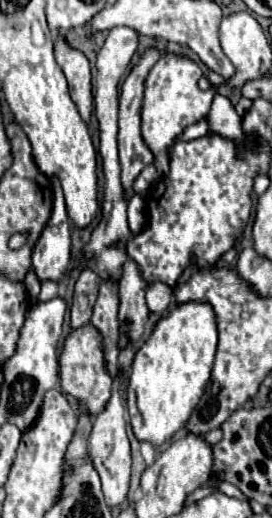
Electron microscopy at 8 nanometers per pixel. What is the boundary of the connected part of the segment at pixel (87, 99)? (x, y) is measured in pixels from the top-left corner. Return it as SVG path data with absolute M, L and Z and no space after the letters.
M57 37L55 59L63 75L67 77L69 95L73 103L77 105L81 119L89 123L93 115L93 93L91 93L91 67L89 67L87 57L81 51L71 49L65 39Z

